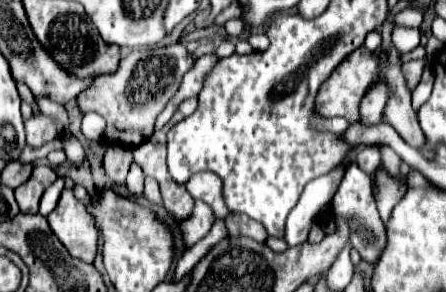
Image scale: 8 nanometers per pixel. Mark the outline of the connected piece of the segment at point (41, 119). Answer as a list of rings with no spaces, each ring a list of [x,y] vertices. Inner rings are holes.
[[[36,113],[30,119],[24,119],[24,125],[26,125],[26,143],[32,147],[40,147],[58,137],[56,119],[44,113]]]

